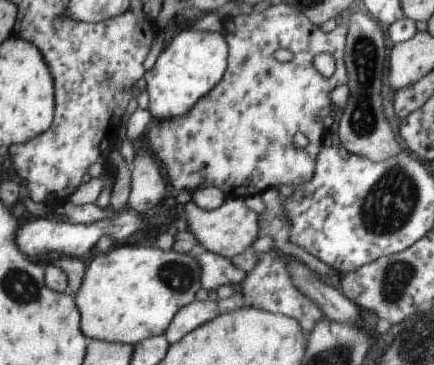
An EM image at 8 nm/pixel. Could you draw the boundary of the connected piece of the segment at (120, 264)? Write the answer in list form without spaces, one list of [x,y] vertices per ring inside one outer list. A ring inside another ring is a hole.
[[[121,244],[109,254],[100,253],[87,267],[83,283],[75,297],[81,313],[82,332],[96,340],[138,345],[150,337],[164,335],[175,314],[186,305],[194,302],[197,291],[202,288],[200,263],[194,254],[182,254],[171,250],[146,247],[144,244]]]

